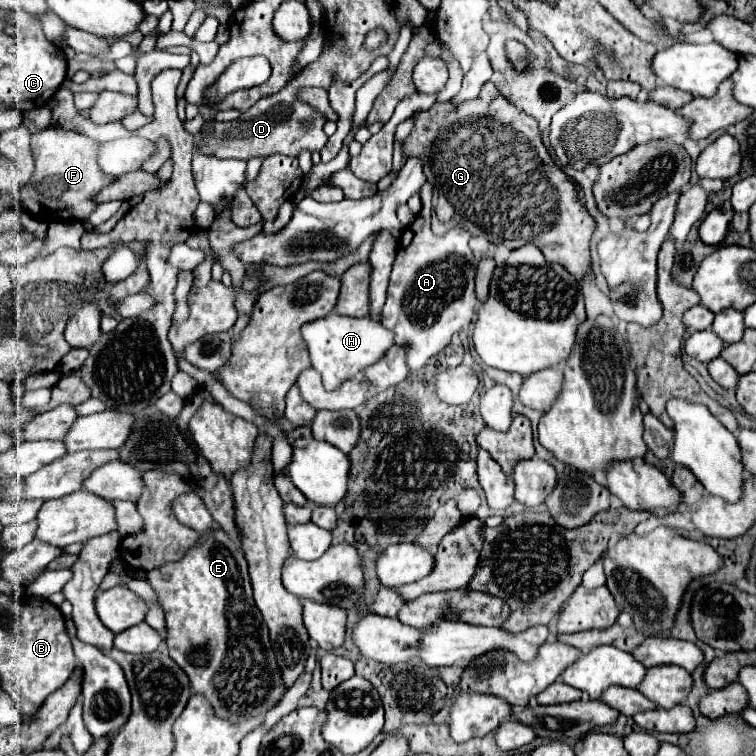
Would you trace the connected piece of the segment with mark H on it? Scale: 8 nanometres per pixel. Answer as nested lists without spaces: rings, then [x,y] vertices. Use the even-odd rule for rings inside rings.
[[[328,314],[324,318],[312,320],[302,326],[302,340],[306,342],[312,368],[322,376],[324,388],[334,390],[344,380],[360,374],[368,364],[376,362],[392,346],[392,332],[372,318],[348,318],[338,314]]]

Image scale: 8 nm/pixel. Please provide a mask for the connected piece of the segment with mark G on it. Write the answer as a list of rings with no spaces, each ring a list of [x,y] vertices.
[[[492,82],[482,86],[482,94],[466,100],[460,106],[438,102],[428,112],[412,116],[414,128],[402,140],[402,158],[420,158],[424,176],[432,184],[434,214],[440,222],[450,222],[466,228],[472,236],[484,236],[494,244],[506,244],[510,250],[534,244],[548,262],[562,264],[572,276],[582,278],[590,268],[588,242],[594,230],[594,220],[578,200],[574,182],[554,164],[540,140],[538,122],[500,96]]]

